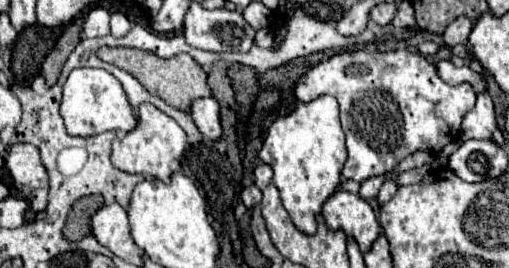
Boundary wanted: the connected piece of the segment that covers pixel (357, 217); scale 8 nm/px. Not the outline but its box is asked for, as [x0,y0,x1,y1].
[322,190,380,252]

